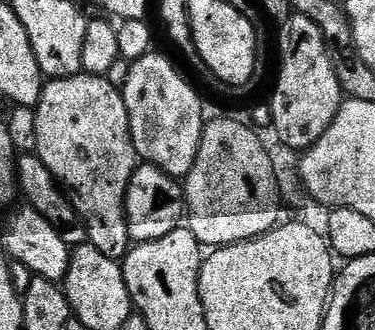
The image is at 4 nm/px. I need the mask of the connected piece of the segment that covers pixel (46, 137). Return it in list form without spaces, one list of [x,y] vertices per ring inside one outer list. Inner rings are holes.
[[[79,74],[63,80],[47,79],[34,114],[34,140],[38,143],[36,155],[44,162],[44,166],[48,166],[54,179],[69,189],[72,196],[74,191],[76,211],[86,225],[88,243],[96,246],[100,254],[108,254],[108,258],[119,262],[125,260],[126,253],[132,247],[126,221],[126,191],[140,157],[132,142],[128,110],[120,89],[110,85],[105,76]]]

